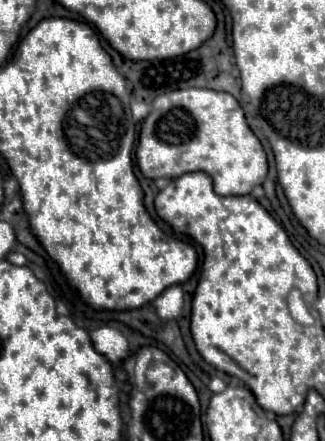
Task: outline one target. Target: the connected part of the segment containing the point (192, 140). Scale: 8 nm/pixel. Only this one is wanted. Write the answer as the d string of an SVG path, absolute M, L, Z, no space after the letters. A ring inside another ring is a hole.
M184 88L156 96L152 112L142 122L136 148L138 168L146 178L178 178L186 172L206 172L212 176L216 194L250 194L268 174L266 152L250 130L244 110L228 92L210 88Z

